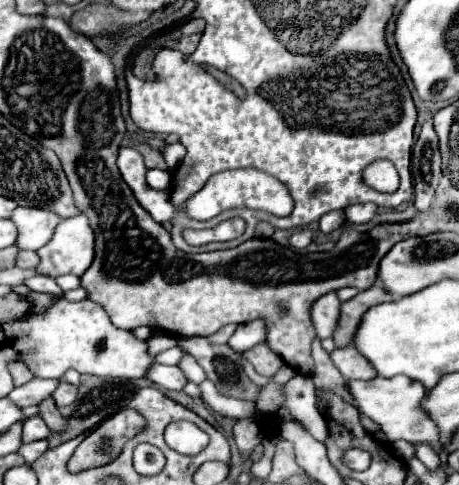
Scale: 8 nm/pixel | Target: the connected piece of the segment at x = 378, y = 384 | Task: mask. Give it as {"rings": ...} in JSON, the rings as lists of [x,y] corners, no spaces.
{"rings":[[[394,376],[394,378],[374,378],[374,380],[350,380],[348,382],[348,392],[356,402],[356,408],[374,420],[386,434],[390,442],[396,440],[406,440],[406,442],[428,442],[436,452],[440,452],[440,442],[438,442],[438,428],[434,422],[422,412],[420,400],[426,396],[426,388],[410,380],[406,376]]]}

